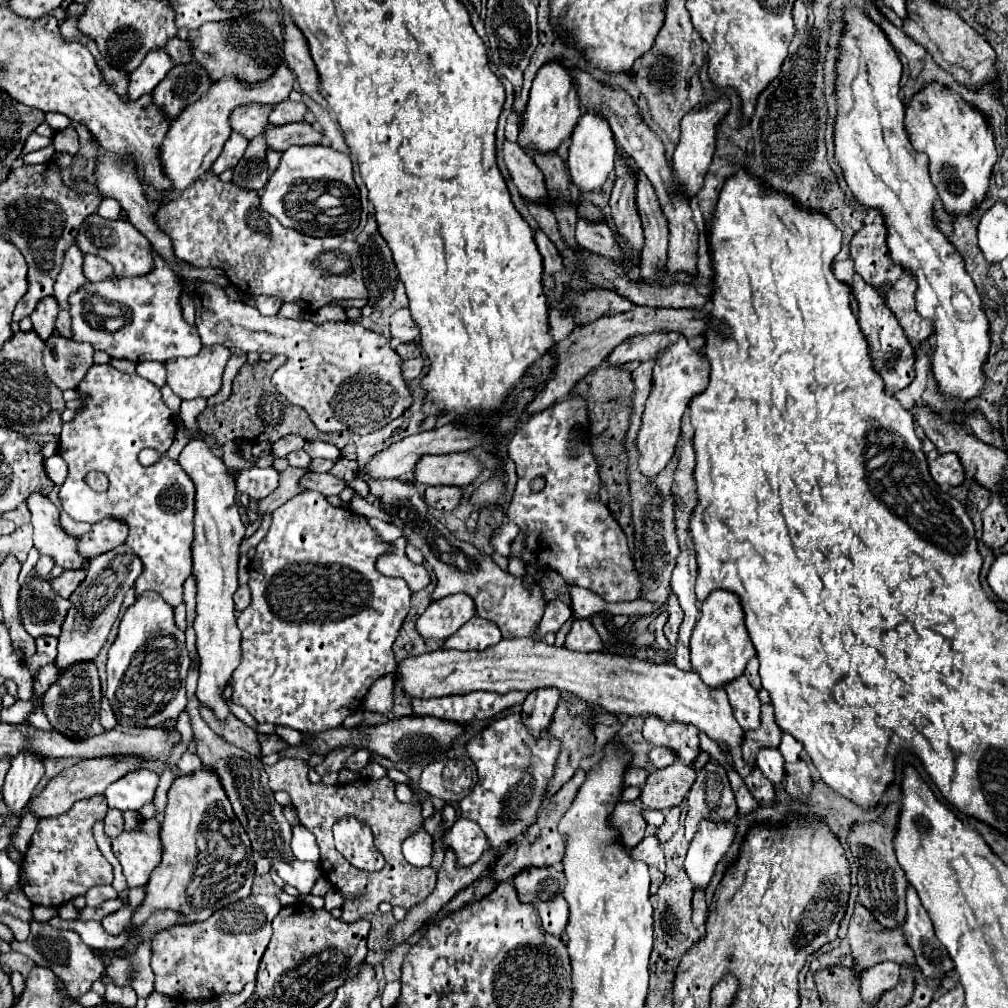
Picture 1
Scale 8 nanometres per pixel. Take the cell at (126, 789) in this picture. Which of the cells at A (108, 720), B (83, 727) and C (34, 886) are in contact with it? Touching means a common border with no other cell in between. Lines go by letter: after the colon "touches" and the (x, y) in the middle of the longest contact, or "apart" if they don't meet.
A: apart
B: apart
C: touches (105, 801)

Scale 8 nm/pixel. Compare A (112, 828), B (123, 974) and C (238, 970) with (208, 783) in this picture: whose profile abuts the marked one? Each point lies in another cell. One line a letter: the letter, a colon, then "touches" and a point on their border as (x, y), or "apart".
A: apart
B: touches (129, 954)
C: touches (215, 911)

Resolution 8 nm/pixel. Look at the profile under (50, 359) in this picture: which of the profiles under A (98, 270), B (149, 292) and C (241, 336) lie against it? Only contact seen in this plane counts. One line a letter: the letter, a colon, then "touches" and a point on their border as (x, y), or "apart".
A: apart
B: touches (84, 342)
C: apart

